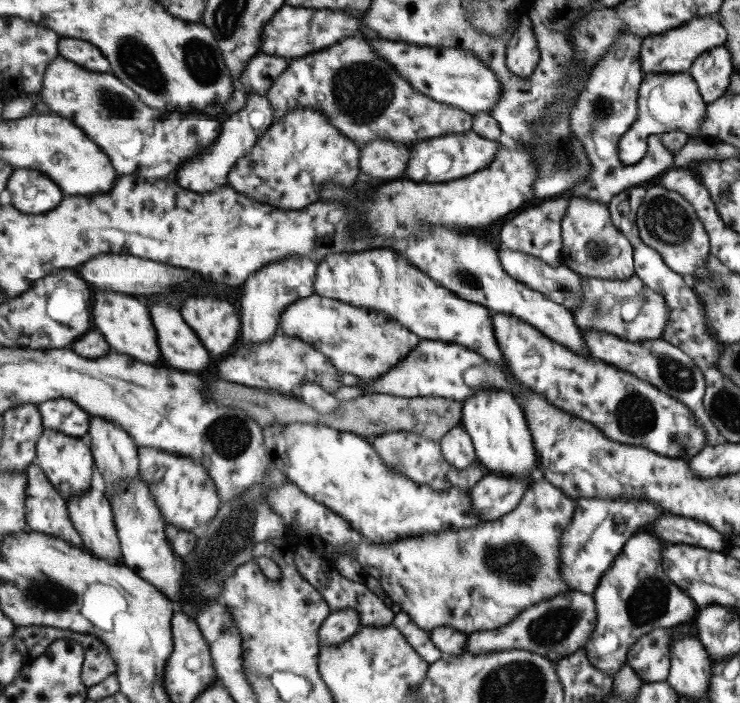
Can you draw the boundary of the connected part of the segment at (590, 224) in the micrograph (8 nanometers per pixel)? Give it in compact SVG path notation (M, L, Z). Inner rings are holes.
M570 197L560 222L561 262L581 277L625 281L634 275L632 246L610 219L608 207L600 202Z

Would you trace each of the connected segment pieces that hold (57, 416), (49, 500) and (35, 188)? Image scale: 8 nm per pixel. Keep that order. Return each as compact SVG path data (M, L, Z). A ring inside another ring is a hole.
M53 399L36 405L43 430L81 437L87 432L89 415L69 399Z
M32 463L23 473L26 476L24 517L28 530L83 548L82 540L69 520L65 500L47 480L39 465Z
M13 168L9 175L6 188L11 194L11 206L23 214L43 214L53 210L61 202L61 189L49 178L29 168Z

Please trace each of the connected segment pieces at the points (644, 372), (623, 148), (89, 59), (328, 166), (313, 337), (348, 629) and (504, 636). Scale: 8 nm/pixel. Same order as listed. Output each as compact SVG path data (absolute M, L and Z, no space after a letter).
M579 330L584 338L589 357L628 372L635 378L648 382L659 392L664 392L684 404L693 414L695 425L703 429L707 446L715 446L719 442L724 442L715 426L709 422L709 416L702 405L702 396L705 390L703 375L700 369L695 367L695 362L679 348L661 338L643 342L629 342L606 332Z
M688 72L663 73L663 74L644 74L637 95L637 116L635 122L624 132L618 140L617 152L622 163L632 165L639 162L646 151L646 138L649 135L661 135L666 132L678 130L684 132L689 137L697 140L704 139L700 136L701 123L705 116L705 102L701 98L695 82L691 79Z
M59 37L57 52L59 57L87 70L99 73L110 70L110 62L101 54L101 51L81 39Z
M296 108L267 127L243 159L237 160L230 168L226 176L227 182L235 191L266 206L276 206L283 210L299 210L319 200L320 188L326 182L334 182L345 188L351 186L358 173L358 152L359 147L329 124L322 112L312 108Z
M315 294L298 299L289 307L285 307L285 311L279 315L279 327L277 328L279 334L301 339L306 342L305 344L309 344L314 350L323 354L340 373L352 374L359 378L361 386L387 374L387 371L397 363L401 363L409 351L415 349L420 341L418 336L410 333L409 330L381 311L349 306L343 302L319 297Z
M352 608L330 612L319 625L318 644L320 646L341 644L358 628L358 616Z
M569 589L529 606L516 616L515 620L505 626L468 634L464 650L470 654L485 654L511 649L525 650L543 657L546 656L554 662L580 649L588 641L594 627L596 610L591 594Z

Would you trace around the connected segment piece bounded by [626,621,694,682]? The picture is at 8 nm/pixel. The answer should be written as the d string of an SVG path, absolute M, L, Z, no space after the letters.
M686 621L669 629L653 629L647 634L641 635L637 640L628 646L626 663L629 668L642 680L642 682L665 681L669 668L669 647L671 637L680 637L687 633L694 633L692 621Z

